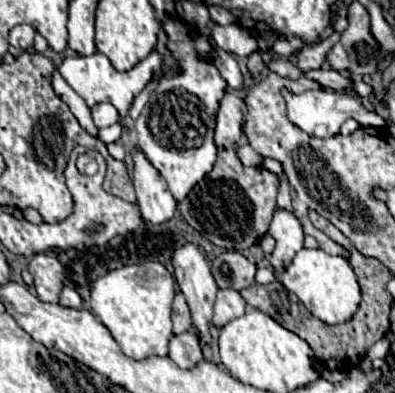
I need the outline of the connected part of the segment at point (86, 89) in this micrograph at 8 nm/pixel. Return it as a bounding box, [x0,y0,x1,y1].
[58,50,164,144]

